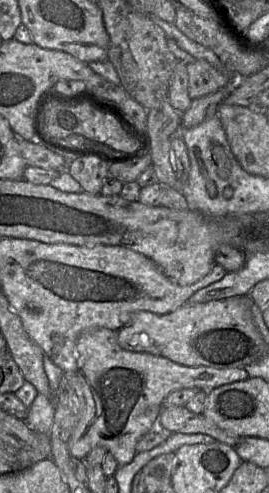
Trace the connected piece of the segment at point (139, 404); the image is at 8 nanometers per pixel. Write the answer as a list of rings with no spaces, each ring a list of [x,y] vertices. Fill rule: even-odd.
[[[107,328],[84,330],[77,339],[76,349],[77,375],[82,384],[85,406],[69,440],[69,453],[71,457],[82,461],[95,447],[102,447],[117,460],[119,466],[129,464],[137,454],[137,442],[150,431],[159,429],[157,427],[159,414],[166,397],[171,392],[184,388],[197,388],[208,393],[221,385],[249,378],[244,368],[188,367],[150,353],[124,350],[118,344],[118,330]]]

